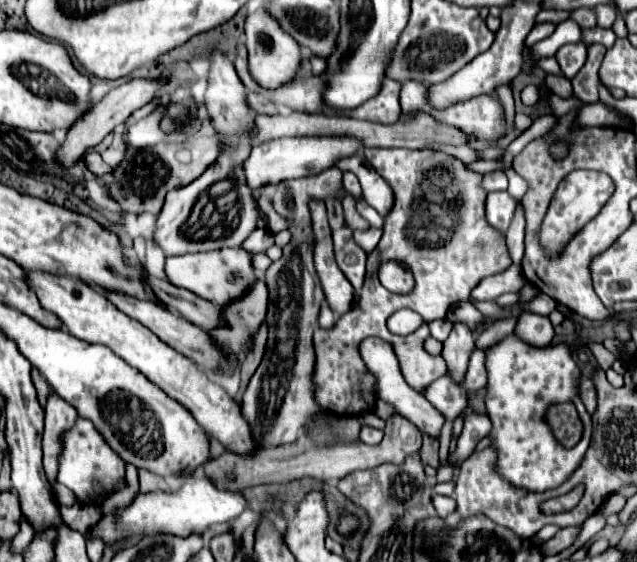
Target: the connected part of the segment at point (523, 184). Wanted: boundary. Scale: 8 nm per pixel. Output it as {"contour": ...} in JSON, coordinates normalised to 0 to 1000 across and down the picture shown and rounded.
{"contour":[[[801,299],[793,306],[799,320],[799,331],[796,340],[812,358],[816,358],[829,338],[827,324],[812,310],[805,299]]]}

